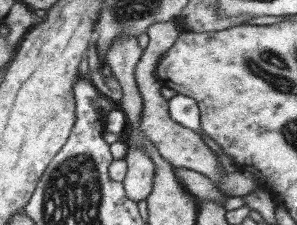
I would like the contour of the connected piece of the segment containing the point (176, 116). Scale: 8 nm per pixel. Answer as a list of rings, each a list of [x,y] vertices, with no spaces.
[[[176,94],[167,100],[167,109],[172,120],[200,135],[200,139],[210,148],[210,151],[216,155],[225,155],[222,148],[202,132],[199,122],[199,108],[193,98]]]

